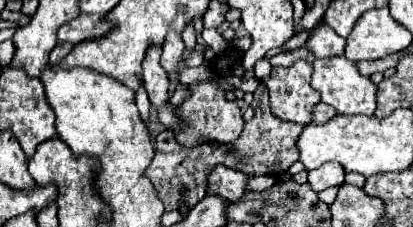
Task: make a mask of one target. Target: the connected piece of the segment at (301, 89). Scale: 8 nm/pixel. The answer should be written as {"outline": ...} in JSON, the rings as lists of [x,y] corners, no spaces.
{"outline":[[[300,59],[290,67],[272,67],[266,77],[270,109],[282,121],[300,125],[312,123],[312,109],[320,103],[320,93],[310,87],[312,63]]]}

